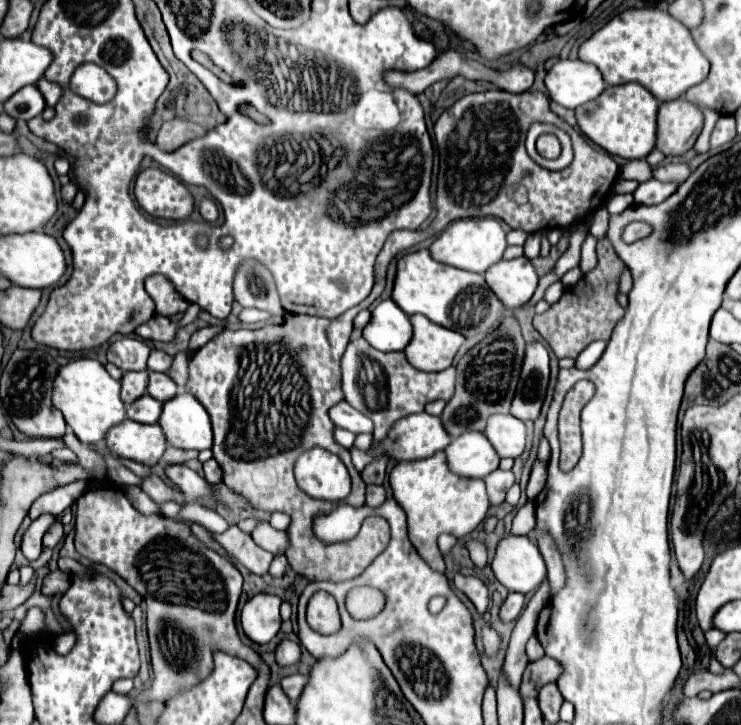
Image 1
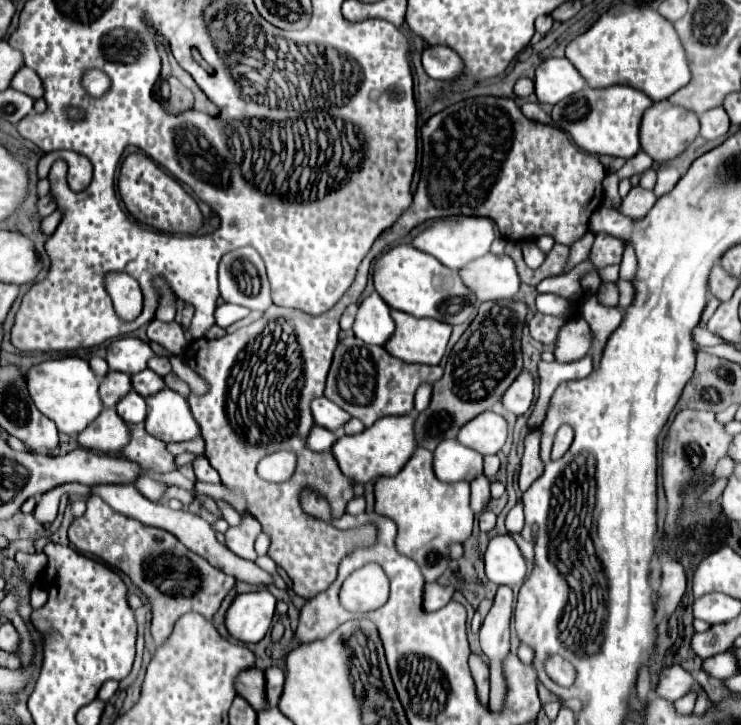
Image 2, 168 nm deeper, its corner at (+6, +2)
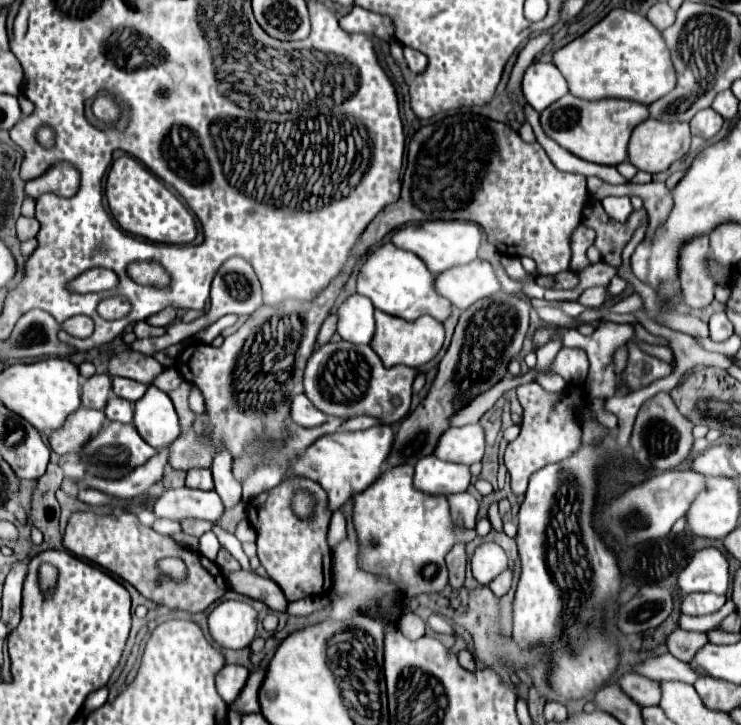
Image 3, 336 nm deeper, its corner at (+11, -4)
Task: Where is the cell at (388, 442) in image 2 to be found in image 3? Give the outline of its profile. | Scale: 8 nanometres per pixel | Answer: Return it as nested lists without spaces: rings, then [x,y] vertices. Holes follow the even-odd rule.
[[[372,426],[362,432],[334,432],[318,438],[298,460],[292,464],[292,472],[286,474],[290,476],[306,476],[328,492],[330,508],[336,510],[342,504],[346,504],[354,494],[364,492],[370,484],[374,484],[384,470],[384,464],[388,460],[388,452],[392,452],[392,440],[394,440],[394,430],[392,426]]]

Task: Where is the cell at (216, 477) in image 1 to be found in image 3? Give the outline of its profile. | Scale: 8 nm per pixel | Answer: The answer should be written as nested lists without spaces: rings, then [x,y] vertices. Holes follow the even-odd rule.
[[[192,468],[192,470],[188,470],[186,486],[188,488],[200,488],[200,490],[214,490],[212,472],[208,468]]]

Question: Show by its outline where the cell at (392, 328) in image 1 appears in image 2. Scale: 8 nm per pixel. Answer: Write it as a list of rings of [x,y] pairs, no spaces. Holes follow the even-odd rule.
[[[377,292],[369,294],[359,304],[355,324],[353,324],[355,336],[359,340],[363,340],[365,344],[383,346],[395,330],[395,322],[391,322],[389,310],[391,308],[381,300],[381,296]]]

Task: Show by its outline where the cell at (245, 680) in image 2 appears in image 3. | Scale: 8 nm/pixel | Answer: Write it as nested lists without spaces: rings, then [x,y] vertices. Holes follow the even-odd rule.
[[[226,664],[220,670],[220,674],[216,676],[216,688],[226,704],[232,704],[236,700],[236,696],[240,696],[248,676],[250,676],[248,668],[236,666],[236,664]]]

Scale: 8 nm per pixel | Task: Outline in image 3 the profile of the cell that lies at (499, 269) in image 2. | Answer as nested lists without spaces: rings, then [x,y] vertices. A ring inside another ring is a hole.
[[[474,260],[470,264],[450,268],[438,274],[434,284],[436,290],[460,310],[466,310],[476,300],[502,290],[492,264],[486,260]]]

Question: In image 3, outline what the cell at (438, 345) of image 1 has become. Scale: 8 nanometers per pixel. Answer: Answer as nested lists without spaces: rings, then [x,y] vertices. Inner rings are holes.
[[[376,310],[374,316],[376,316],[376,334],[374,334],[370,346],[386,366],[404,364],[404,366],[418,368],[418,366],[430,362],[444,344],[444,326],[438,320],[434,320],[432,316],[420,316],[414,322],[406,322],[402,318],[390,316],[380,310]]]

